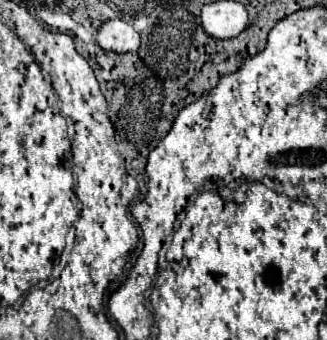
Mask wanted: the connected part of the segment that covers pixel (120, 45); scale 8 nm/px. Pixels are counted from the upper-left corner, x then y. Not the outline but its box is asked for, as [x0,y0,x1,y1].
[96,19,140,53]

